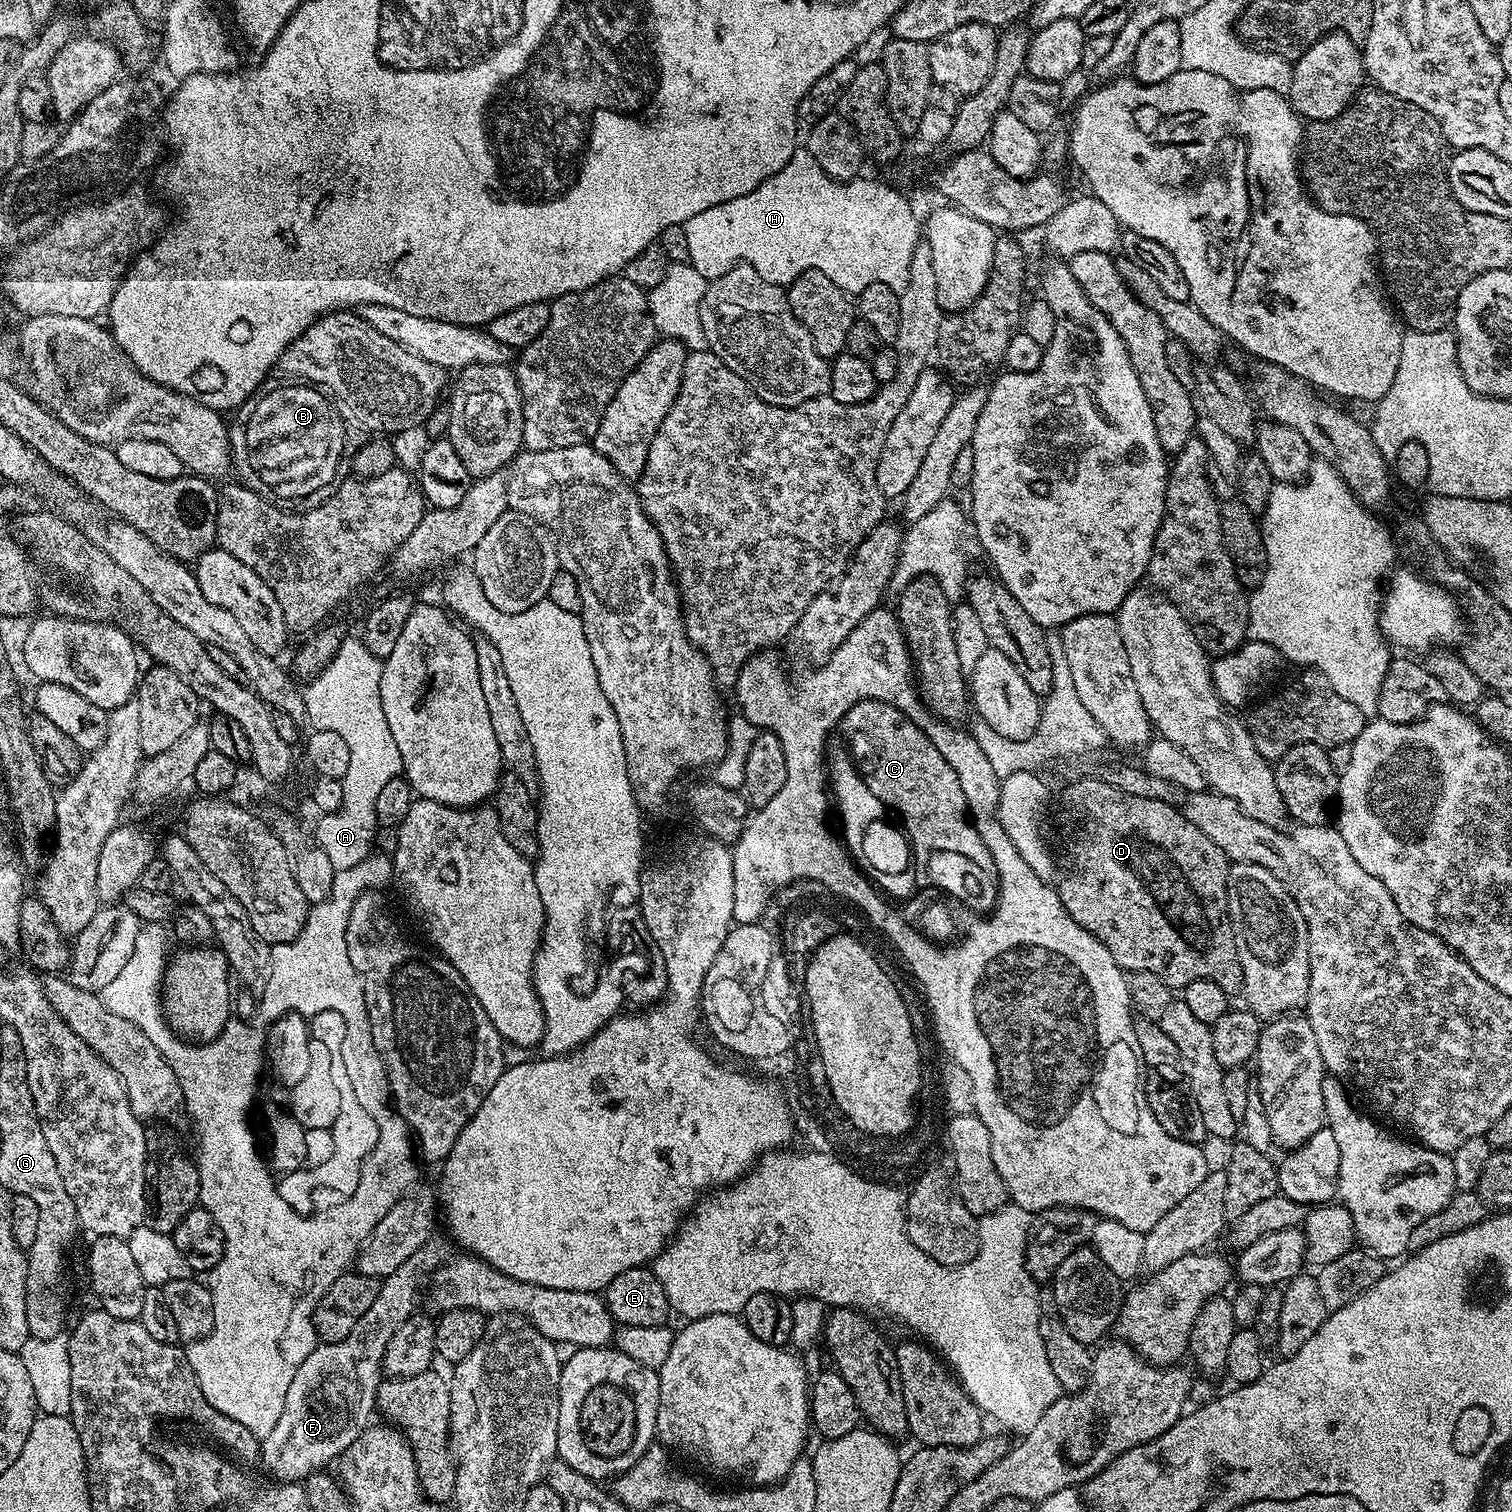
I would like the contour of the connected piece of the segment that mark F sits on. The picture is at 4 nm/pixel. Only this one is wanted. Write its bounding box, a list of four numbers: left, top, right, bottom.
[260,1242,445,1483]

